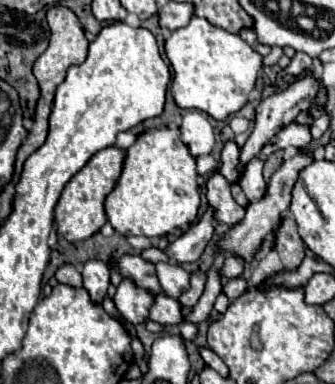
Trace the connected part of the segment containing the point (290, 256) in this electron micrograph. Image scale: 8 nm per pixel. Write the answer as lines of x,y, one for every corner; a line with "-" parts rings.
286,216
282,220
282,228
278,232
274,248
278,250
280,260
286,270
294,270
294,266
300,266
300,262
304,258
304,242
296,230
294,218

